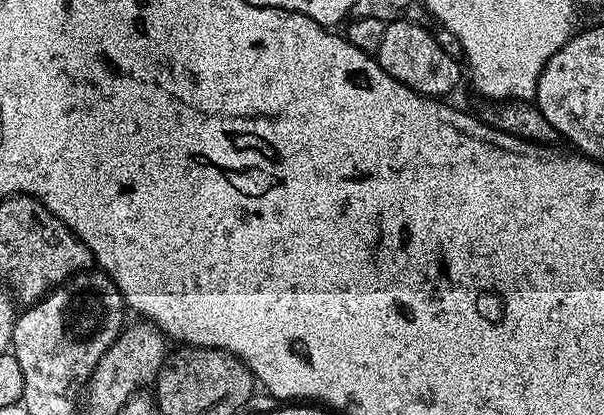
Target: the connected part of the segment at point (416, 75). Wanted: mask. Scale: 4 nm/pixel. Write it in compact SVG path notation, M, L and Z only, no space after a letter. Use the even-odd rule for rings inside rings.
M391 21L384 31L384 39L380 43L376 60L393 81L405 85L407 89L415 89L423 97L435 99L445 98L458 85L464 69L455 54L444 51L441 40L429 33L430 29L416 22ZM459 65L459 66L458 66Z

